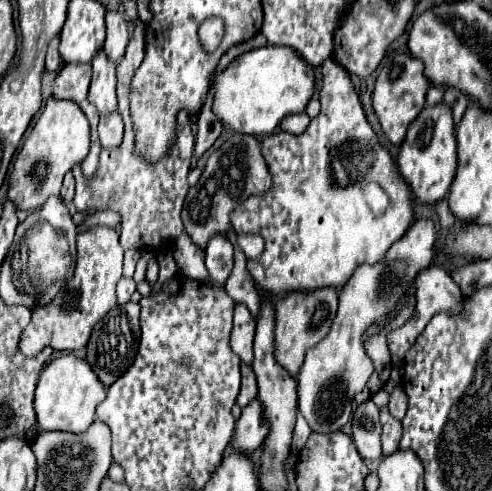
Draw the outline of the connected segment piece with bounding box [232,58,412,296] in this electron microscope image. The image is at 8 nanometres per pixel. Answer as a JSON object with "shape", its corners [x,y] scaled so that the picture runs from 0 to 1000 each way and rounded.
{"shape":[[[675,118],[654,130],[650,147],[650,232],[630,244],[610,277],[577,265],[537,277],[533,314],[553,354],[553,383],[533,399],[508,399],[472,432],[472,460],[484,477],[528,477],[537,485],[537,513],[524,530],[504,530],[500,542],[520,582],[557,603],[659,582],[695,587],[732,538],[768,534],[837,452],[833,387],[748,253],[707,147]]]}

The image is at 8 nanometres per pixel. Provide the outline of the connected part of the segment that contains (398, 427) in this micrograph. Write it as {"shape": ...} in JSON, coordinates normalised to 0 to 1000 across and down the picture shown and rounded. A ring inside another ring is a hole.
{"shape":[[[789,827],[772,835],[772,859],[776,859],[776,929],[789,929],[809,916],[817,892],[817,859],[789,839]]]}

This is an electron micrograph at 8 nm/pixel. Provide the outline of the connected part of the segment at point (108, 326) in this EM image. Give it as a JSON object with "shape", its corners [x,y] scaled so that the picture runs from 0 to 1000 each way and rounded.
{"shape":[[[272,615],[236,623],[211,652],[199,656],[199,668],[187,672],[175,733],[215,790],[228,786],[268,745],[280,717],[280,692],[285,692],[285,619]]]}

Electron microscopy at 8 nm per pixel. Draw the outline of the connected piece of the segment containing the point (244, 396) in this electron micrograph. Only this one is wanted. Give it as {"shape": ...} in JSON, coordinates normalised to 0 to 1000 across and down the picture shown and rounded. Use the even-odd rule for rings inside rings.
{"shape":[[[492,741],[492,790],[488,790],[488,802],[484,802],[484,815],[480,823],[488,831],[504,827],[524,802],[524,786],[520,786],[520,766],[516,766],[516,754],[500,741]]]}

